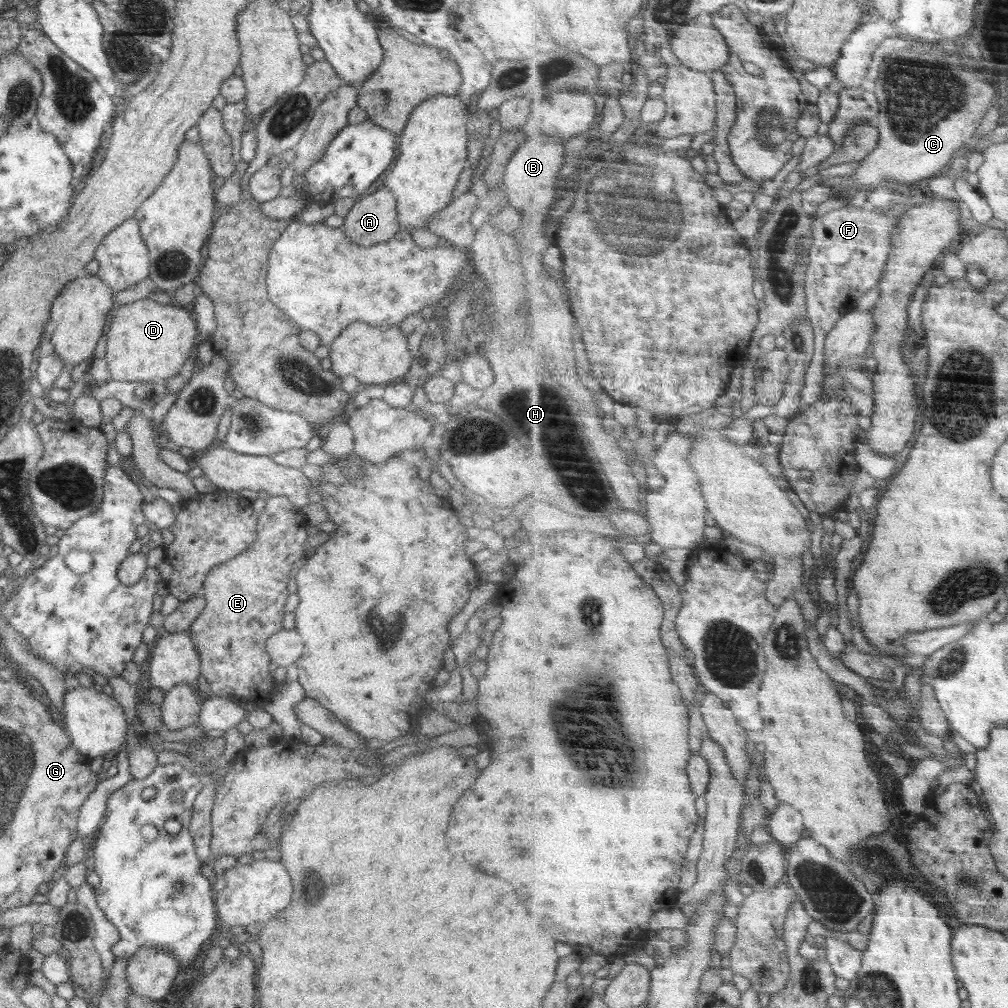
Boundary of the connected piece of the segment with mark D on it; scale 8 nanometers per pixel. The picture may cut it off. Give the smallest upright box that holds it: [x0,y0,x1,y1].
[106,298,200,382]

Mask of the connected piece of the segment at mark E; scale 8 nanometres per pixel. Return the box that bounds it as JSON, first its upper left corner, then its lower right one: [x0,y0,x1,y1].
[188,496,309,706]

